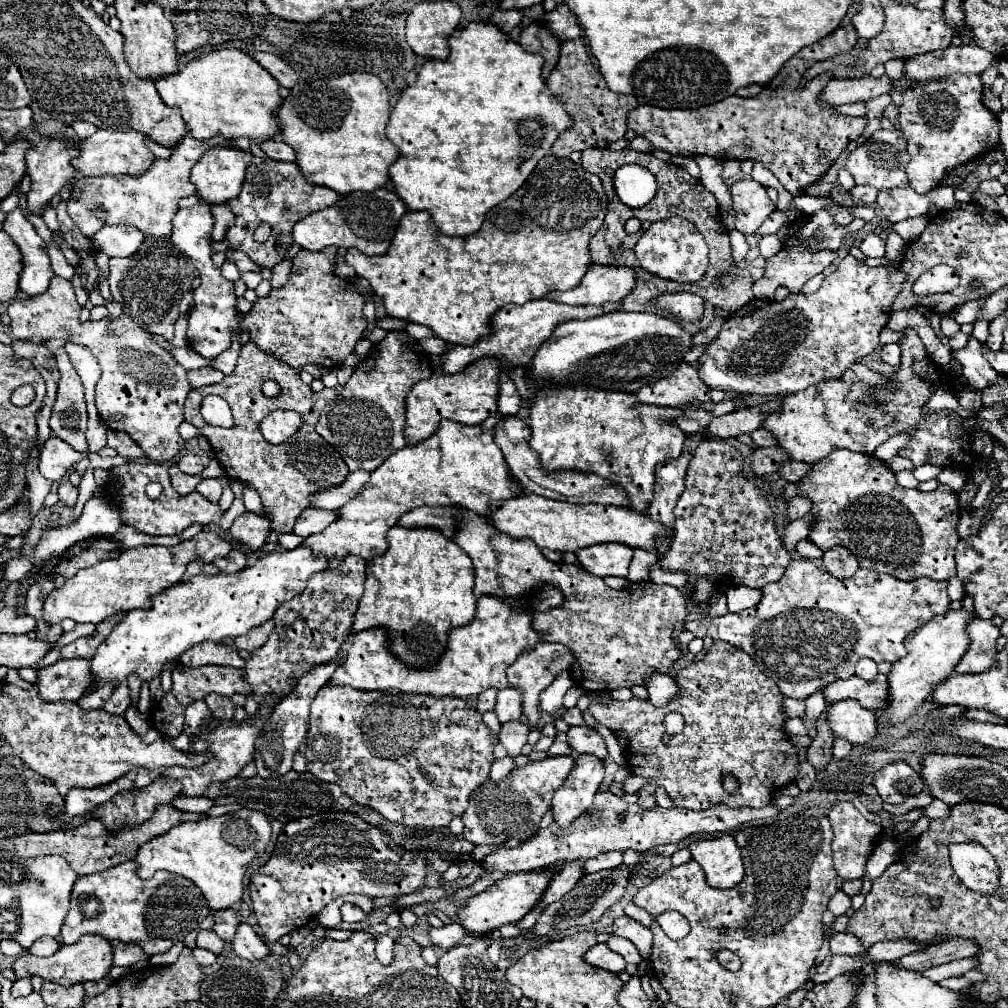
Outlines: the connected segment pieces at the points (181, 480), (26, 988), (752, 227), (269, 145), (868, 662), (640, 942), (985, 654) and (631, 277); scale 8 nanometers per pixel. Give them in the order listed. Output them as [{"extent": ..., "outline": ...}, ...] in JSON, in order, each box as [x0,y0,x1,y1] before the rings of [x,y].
[{"extent":[169,465,201,495],"outline":[[[177,465],[169,467],[169,475],[171,475],[171,483],[173,483],[175,491],[181,493],[181,495],[187,495],[187,493],[195,491],[197,483],[201,481],[199,475],[185,475],[185,473],[181,473]]]},{"extent":[11,979,31,997],"outline":[[[19,979],[13,983],[13,989],[11,989],[11,995],[13,997],[27,997],[31,993],[31,979]]]},{"extent":[731,179,775,235],"outline":[[[753,179],[735,181],[731,185],[731,197],[735,209],[735,227],[745,235],[757,233],[761,223],[775,209],[775,203],[767,197],[765,187]]]},{"extent":[259,139,295,161],"outline":[[[279,139],[261,141],[259,147],[261,147],[261,149],[267,153],[267,157],[273,159],[273,161],[295,161],[295,151],[293,151],[287,143],[283,143],[283,141],[279,141]]]},{"extent":[855,657,877,681],"outline":[[[867,657],[865,659],[859,659],[855,675],[861,677],[861,679],[867,679],[867,681],[875,679],[875,675],[877,675],[877,663],[873,659],[867,659]]]},{"extent":[611,915,651,959],"outline":[[[623,915],[623,917],[617,917],[613,921],[613,931],[611,933],[635,943],[641,957],[647,959],[651,955],[651,931],[647,927],[643,927],[641,923]]]},{"extent":[955,617,1001,673],"outline":[[[979,617],[973,619],[973,623],[969,623],[967,633],[971,637],[971,645],[957,663],[955,673],[983,673],[995,661],[995,641],[1001,633],[991,621]]]},{"extent":[549,263,635,305],"outline":[[[593,263],[575,289],[569,289],[565,293],[553,291],[549,295],[549,299],[557,301],[557,303],[567,303],[567,305],[615,303],[615,301],[623,301],[623,295],[629,295],[633,287],[635,287],[635,269],[633,267],[627,267],[627,265],[597,265],[597,263]]]}]

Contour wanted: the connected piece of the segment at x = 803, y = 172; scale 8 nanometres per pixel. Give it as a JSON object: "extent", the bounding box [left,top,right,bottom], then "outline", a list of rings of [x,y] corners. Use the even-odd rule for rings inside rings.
{"extent":[629,25,867,197],"outline":[[[847,25],[847,29],[839,27],[823,41],[799,51],[787,65],[783,65],[779,75],[771,81],[771,87],[763,87],[763,91],[753,99],[727,97],[719,103],[699,109],[659,109],[653,105],[639,105],[629,115],[629,129],[637,131],[639,137],[649,139],[655,149],[667,151],[669,155],[711,155],[717,159],[759,161],[793,197],[801,195],[809,185],[817,183],[829,171],[829,167],[851,141],[861,137],[867,117],[847,117],[829,105],[821,105],[821,93],[829,77],[813,79],[803,95],[795,95],[795,83],[799,83],[803,71],[813,63],[833,59],[843,51],[851,51],[857,39],[859,37],[853,25]],[[745,137],[753,141],[751,149],[745,149]]]}

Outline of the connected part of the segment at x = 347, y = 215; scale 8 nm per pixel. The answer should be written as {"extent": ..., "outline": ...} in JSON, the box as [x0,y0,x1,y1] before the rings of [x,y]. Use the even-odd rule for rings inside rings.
{"extent":[293,189,407,255],"outline":[[[377,189],[373,193],[351,193],[339,199],[335,207],[311,213],[293,227],[293,243],[299,243],[309,251],[323,251],[325,247],[357,247],[365,255],[385,255],[393,241],[399,219],[407,211],[405,203],[387,189]]]}

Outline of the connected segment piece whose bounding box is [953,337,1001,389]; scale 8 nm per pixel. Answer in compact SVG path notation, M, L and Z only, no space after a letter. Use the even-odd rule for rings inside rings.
M971 337L963 349L953 351L953 359L963 367L963 377L975 389L983 389L1001 377L997 371L993 371L993 367L989 367L987 359L983 357L981 345L975 337Z

